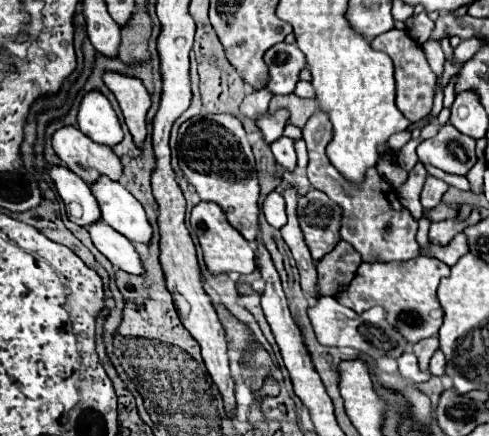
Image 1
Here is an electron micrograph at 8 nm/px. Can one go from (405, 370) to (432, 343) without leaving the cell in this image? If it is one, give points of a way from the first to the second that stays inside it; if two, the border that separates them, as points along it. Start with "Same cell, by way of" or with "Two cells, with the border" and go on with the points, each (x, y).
Two cells, with the border (409, 348), (410, 351), (413, 351), (413, 354), (415, 354), (415, 356), (418, 358), (418, 365), (420, 366), (420, 369), (422, 371), (429, 372)

